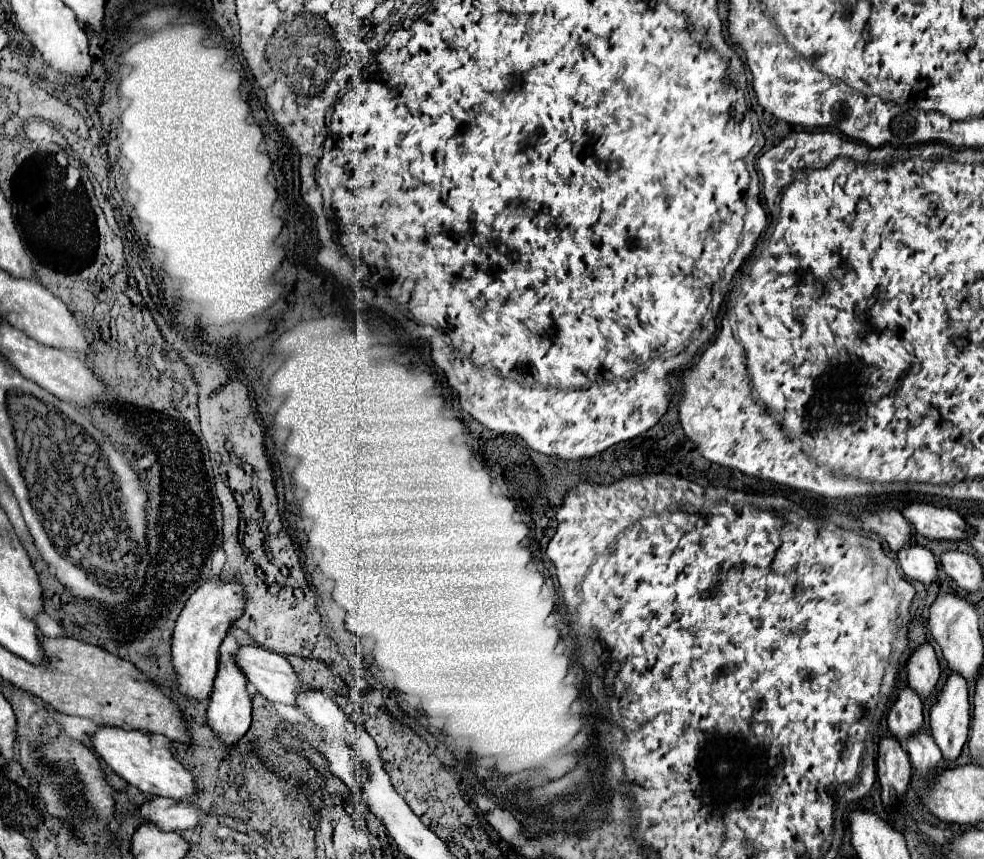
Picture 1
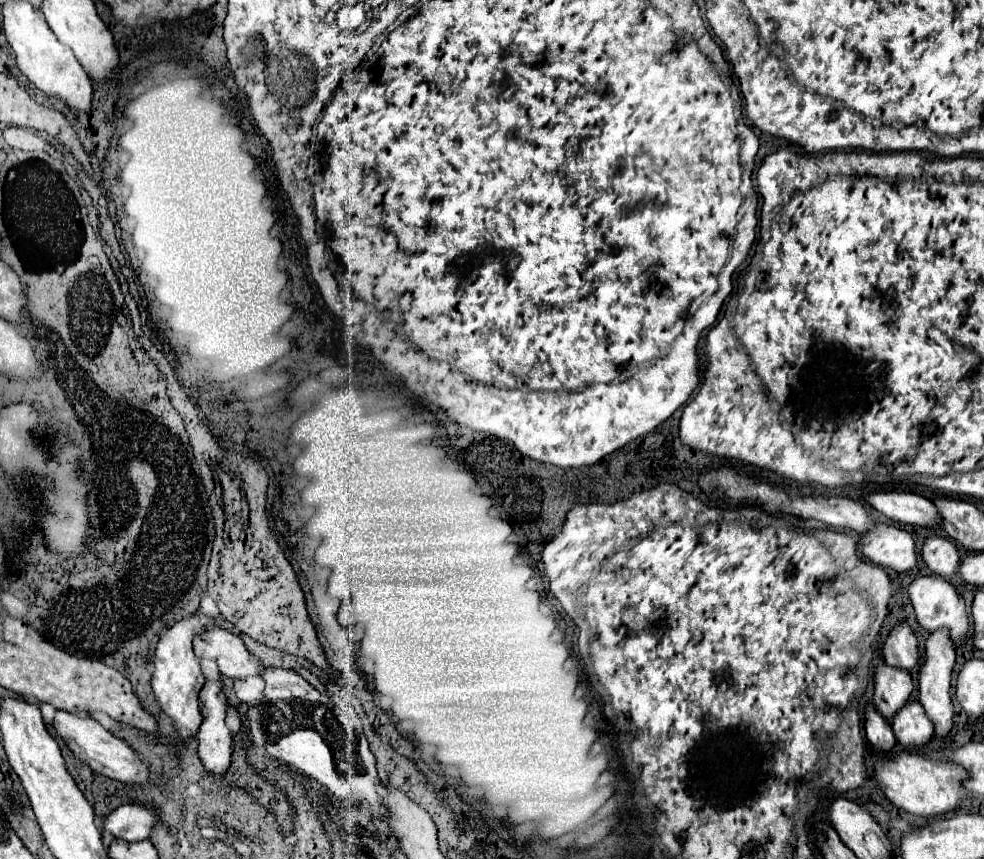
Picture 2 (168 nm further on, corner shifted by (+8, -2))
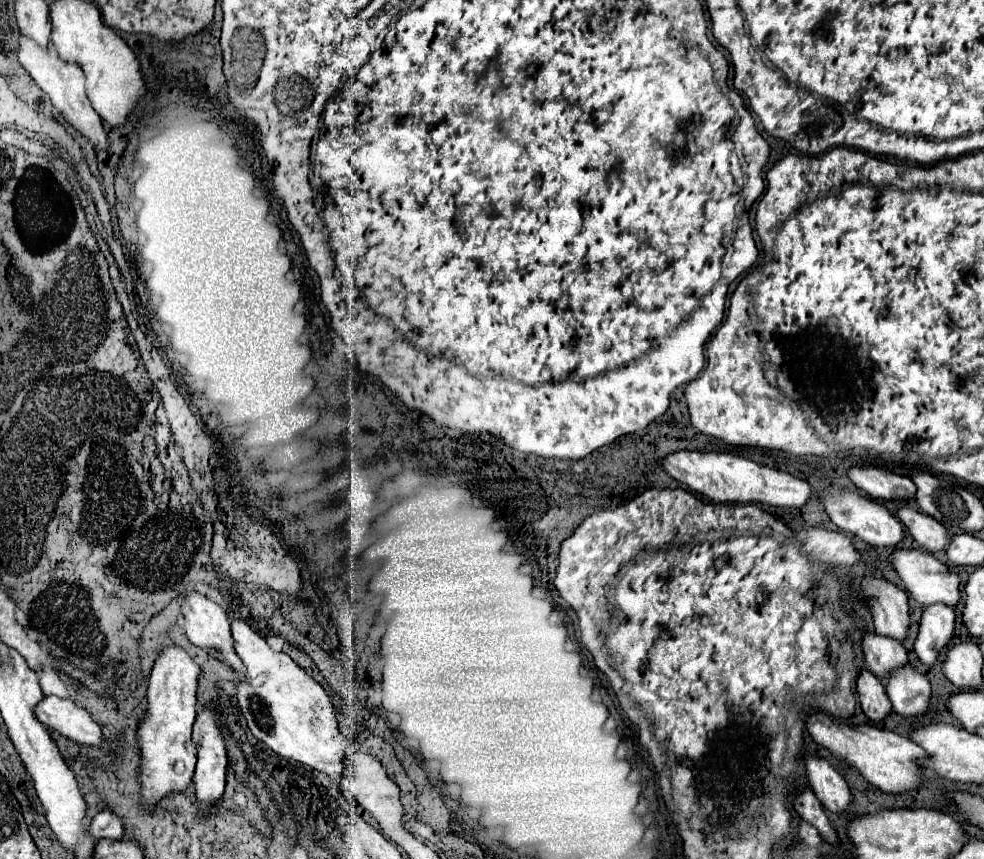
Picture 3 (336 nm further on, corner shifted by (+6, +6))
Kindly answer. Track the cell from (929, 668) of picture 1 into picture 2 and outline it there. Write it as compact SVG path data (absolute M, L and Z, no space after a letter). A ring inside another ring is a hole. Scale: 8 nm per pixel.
M897 624L891 628L883 644L883 658L887 664L903 670L911 670L917 664L917 638L907 624Z

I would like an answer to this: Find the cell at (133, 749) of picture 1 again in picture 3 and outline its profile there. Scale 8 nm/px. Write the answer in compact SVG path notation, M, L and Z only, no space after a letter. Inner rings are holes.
M45 696L41 704L35 708L37 718L51 730L57 730L65 738L91 748L103 746L101 726L93 720L93 716L77 708L71 700L59 696Z

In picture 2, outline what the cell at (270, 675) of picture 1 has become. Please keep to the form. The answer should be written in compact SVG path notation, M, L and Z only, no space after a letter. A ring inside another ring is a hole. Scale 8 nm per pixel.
M219 626L203 628L203 632L193 638L193 650L199 658L215 660L219 672L229 678L259 676L263 670L255 658L251 658L241 638Z

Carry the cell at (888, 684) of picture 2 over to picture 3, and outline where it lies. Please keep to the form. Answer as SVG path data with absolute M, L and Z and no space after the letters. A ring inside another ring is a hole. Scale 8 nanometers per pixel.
M865 634L863 636L863 652L869 670L879 678L887 680L897 668L909 664L907 650L901 642L879 636L879 634Z

